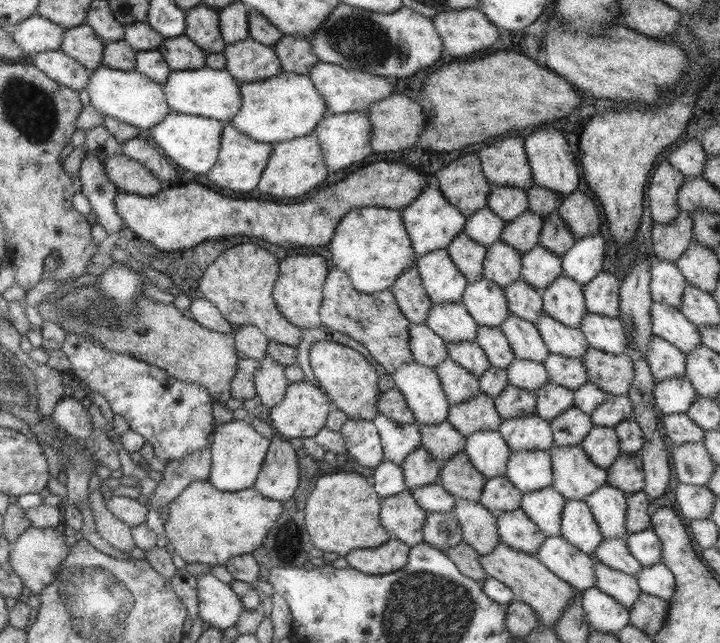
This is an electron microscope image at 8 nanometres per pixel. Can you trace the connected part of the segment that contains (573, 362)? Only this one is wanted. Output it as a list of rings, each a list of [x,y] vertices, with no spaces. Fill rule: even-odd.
[[[549,353],[544,360],[549,382],[564,386],[571,391],[589,380],[586,365],[580,358],[565,358],[560,354]]]

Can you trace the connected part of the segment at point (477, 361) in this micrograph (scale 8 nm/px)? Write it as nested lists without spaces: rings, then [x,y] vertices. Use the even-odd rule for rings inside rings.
[[[475,340],[449,342],[446,347],[449,358],[470,371],[474,377],[480,378],[490,367],[487,355]]]

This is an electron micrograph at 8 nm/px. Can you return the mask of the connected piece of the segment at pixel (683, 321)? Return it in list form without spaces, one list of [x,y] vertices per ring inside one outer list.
[[[653,302],[650,318],[654,335],[677,346],[685,354],[695,350],[702,343],[699,327],[676,307]]]

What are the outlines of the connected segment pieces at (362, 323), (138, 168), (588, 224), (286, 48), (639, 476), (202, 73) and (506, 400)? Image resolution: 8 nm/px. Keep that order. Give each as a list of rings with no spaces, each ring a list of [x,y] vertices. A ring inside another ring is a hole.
[[[331,265],[322,284],[322,293],[324,298],[320,305],[322,325],[360,342],[370,351],[374,361],[389,373],[394,374],[402,365],[414,360],[409,346],[411,322],[402,314],[390,289],[363,294],[354,289],[350,276],[344,270]]]
[[[122,154],[112,156],[103,161],[108,178],[119,191],[150,196],[158,194],[165,187],[141,162]]]
[[[579,189],[563,197],[557,212],[576,238],[600,232],[600,212],[592,196]]]
[[[283,35],[274,46],[274,51],[284,72],[307,75],[319,61],[308,38]]]
[[[640,452],[620,454],[607,468],[607,482],[627,494],[642,491],[645,487],[645,472]]]
[[[204,65],[199,69],[171,70],[163,86],[168,106],[177,113],[214,118],[226,123],[230,122],[242,107],[239,81],[227,69],[215,69]]]
[[[508,383],[495,398],[495,407],[502,420],[532,415],[537,405],[537,393]]]

